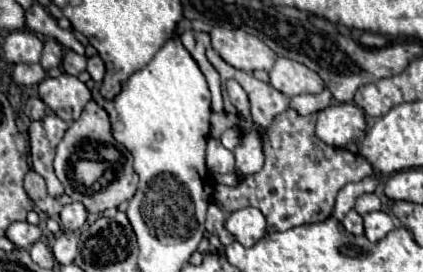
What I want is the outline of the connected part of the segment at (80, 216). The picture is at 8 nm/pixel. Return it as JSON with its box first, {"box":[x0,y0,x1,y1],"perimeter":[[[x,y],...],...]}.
{"box":[60,202,88,230],"perimeter":[[[72,202],[72,204],[64,206],[60,212],[60,224],[66,230],[80,230],[84,226],[86,218],[88,218],[88,212],[80,202]]]}

